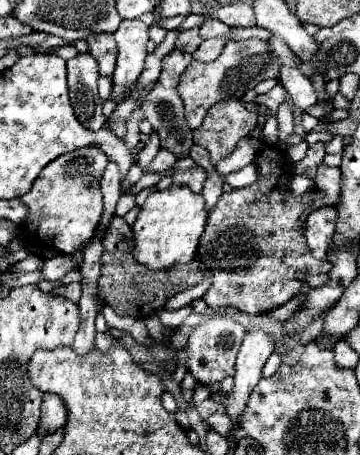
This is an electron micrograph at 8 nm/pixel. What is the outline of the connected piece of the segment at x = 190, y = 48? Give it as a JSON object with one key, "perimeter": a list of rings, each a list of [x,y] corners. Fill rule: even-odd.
{"perimeter":[[[196,25],[196,27],[188,29],[188,31],[182,31],[182,33],[178,35],[178,39],[176,39],[176,45],[174,45],[174,47],[176,47],[178,51],[194,53],[194,51],[200,47],[200,43],[202,43],[202,37],[200,37],[198,29],[200,29],[200,25]]]}

